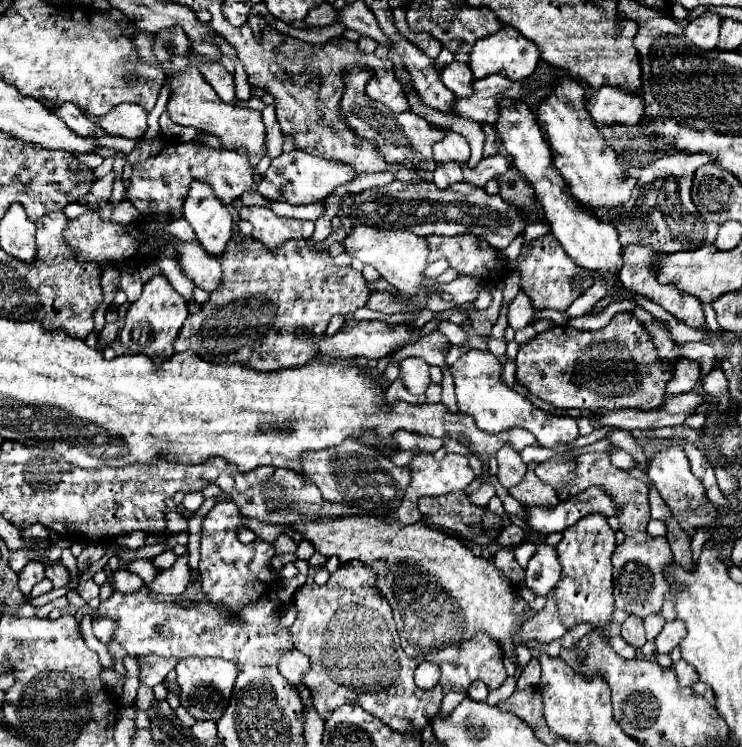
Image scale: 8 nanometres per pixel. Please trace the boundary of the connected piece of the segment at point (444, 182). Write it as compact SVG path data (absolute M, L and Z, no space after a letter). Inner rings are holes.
M437 163L437 169L433 171L433 183L439 189L445 189L451 183L459 183L459 181L463 181L461 165L441 165L441 163Z

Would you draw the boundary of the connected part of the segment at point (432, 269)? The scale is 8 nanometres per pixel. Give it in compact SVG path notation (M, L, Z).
M440 259L428 265L427 269L425 270L425 275L427 275L429 279L436 279L449 267L449 263L446 259Z

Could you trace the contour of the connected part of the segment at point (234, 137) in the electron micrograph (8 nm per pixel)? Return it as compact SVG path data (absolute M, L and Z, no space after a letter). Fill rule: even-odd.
M189 65L185 71L175 71L171 75L165 73L165 85L171 91L169 101L167 101L167 113L169 113L173 123L191 125L199 131L211 133L211 135L219 137L227 149L245 147L249 153L263 157L263 153L265 153L265 149L263 149L265 127L261 121L261 111L239 109L239 107L223 103L195 65L193 67Z

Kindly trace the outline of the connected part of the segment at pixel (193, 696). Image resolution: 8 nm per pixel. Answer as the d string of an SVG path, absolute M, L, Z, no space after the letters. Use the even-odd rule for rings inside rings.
M187 657L179 659L177 667L177 683L181 675L181 705L197 719L197 721L219 721L223 715L229 699L231 699L231 689L237 677L235 665L225 659L213 659L213 657ZM205 687L205 689L199 689Z

